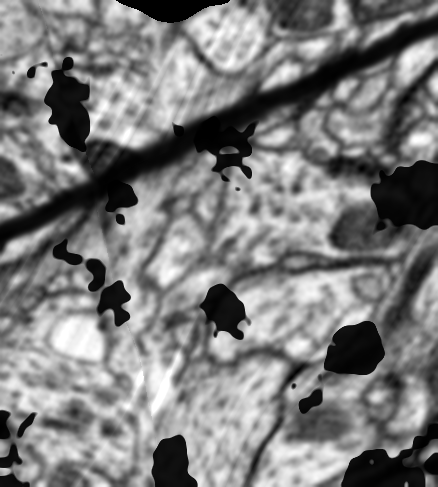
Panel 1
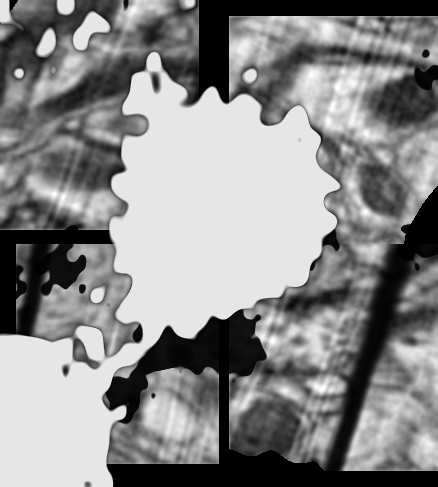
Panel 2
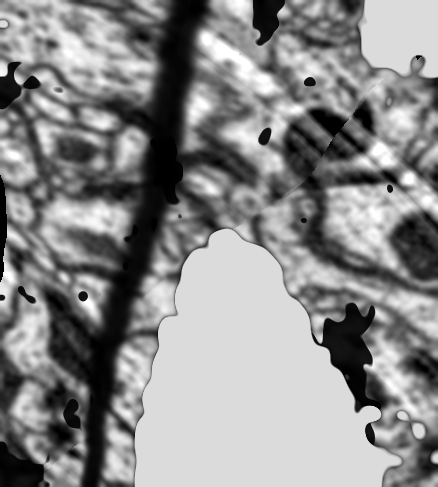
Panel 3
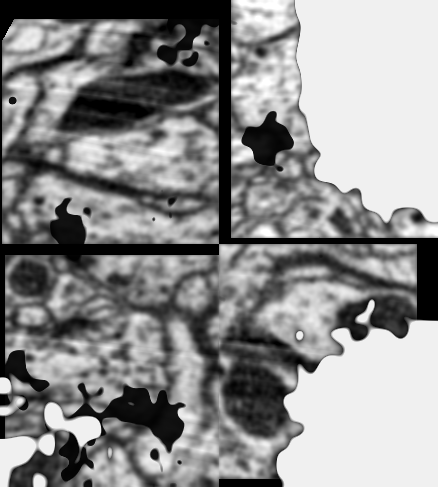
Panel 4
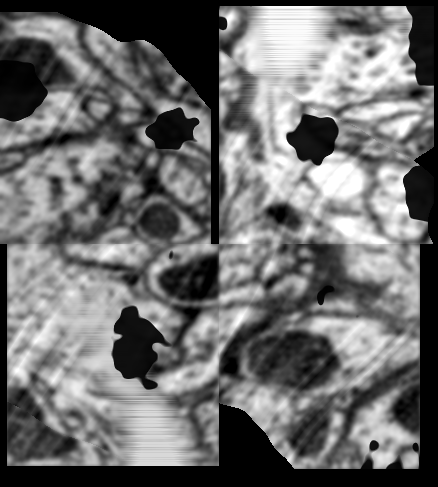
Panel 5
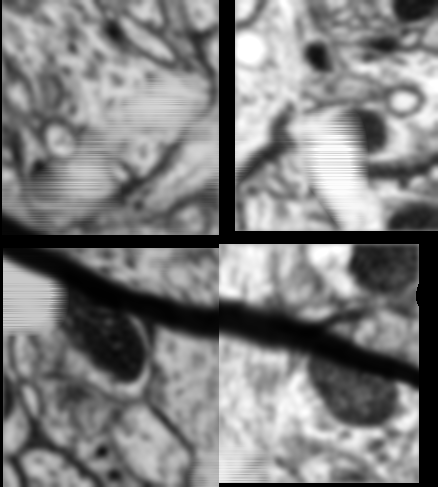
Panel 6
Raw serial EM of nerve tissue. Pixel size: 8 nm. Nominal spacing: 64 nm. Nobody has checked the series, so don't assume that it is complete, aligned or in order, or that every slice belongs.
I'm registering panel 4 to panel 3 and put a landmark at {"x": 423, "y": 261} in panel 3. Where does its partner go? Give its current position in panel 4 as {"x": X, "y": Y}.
{"x": 390, "y": 310}

